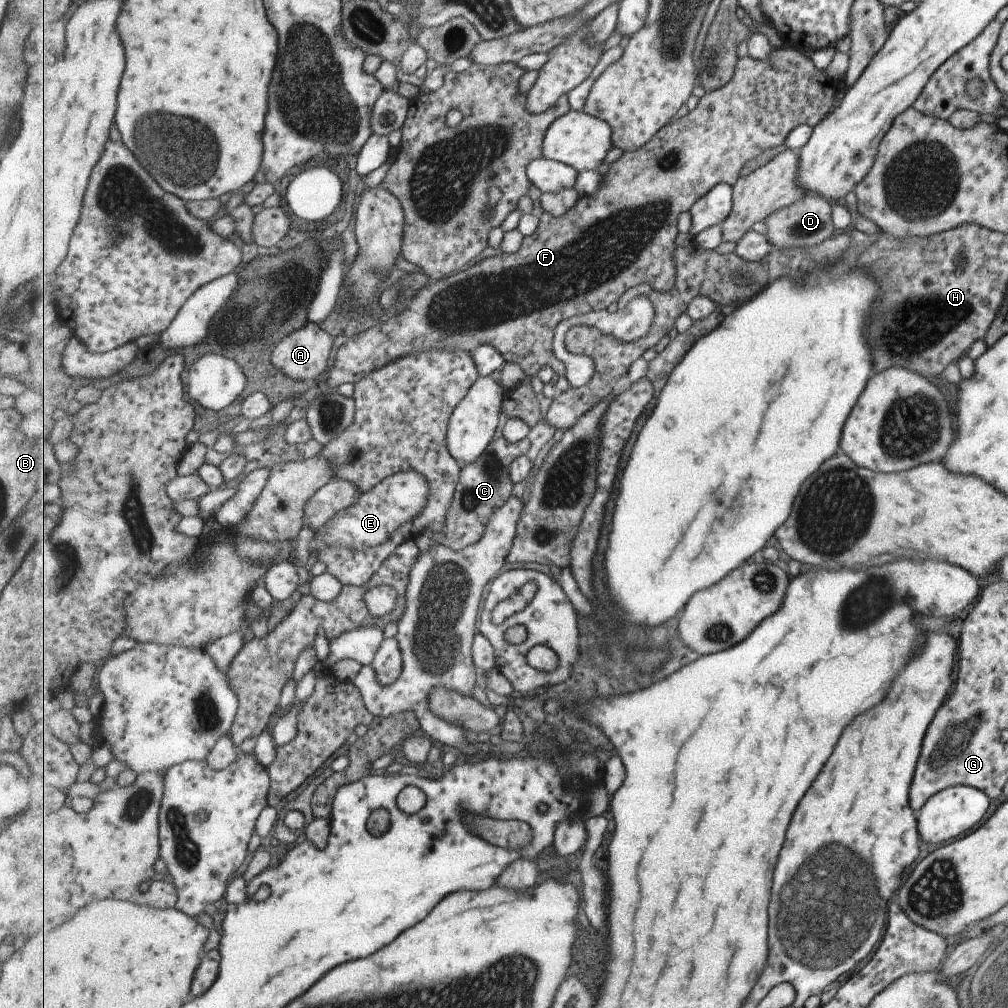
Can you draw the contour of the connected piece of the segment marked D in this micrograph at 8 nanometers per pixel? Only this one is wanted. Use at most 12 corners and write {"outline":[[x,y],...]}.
{"outline":[[815,193],[765,220],[775,248],[810,247],[833,234]]}

